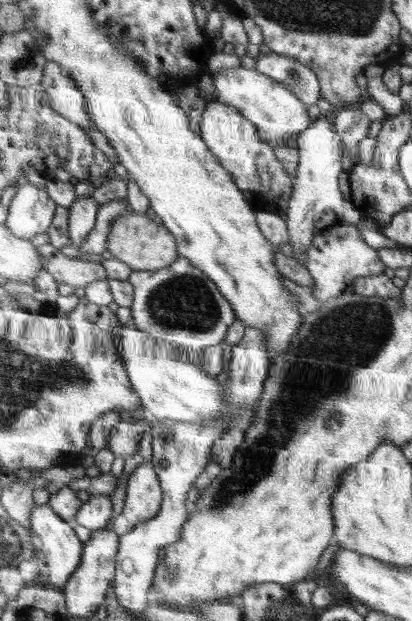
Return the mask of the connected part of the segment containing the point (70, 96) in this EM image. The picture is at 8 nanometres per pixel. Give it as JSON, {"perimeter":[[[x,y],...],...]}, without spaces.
{"perimeter":[[[47,61],[43,65],[43,78],[39,84],[47,92],[54,112],[72,121],[72,124],[78,124],[84,131],[92,126],[91,116],[87,115],[84,107],[83,92],[58,62]]]}

